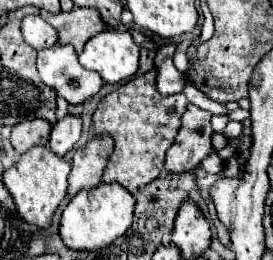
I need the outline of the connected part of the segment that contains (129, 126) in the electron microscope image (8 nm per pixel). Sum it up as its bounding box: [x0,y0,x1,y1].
[93,67,185,193]

